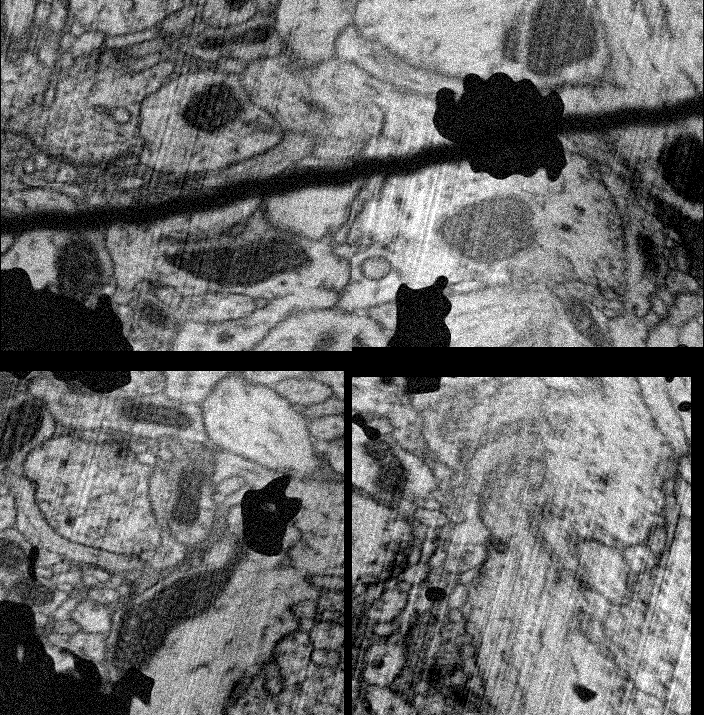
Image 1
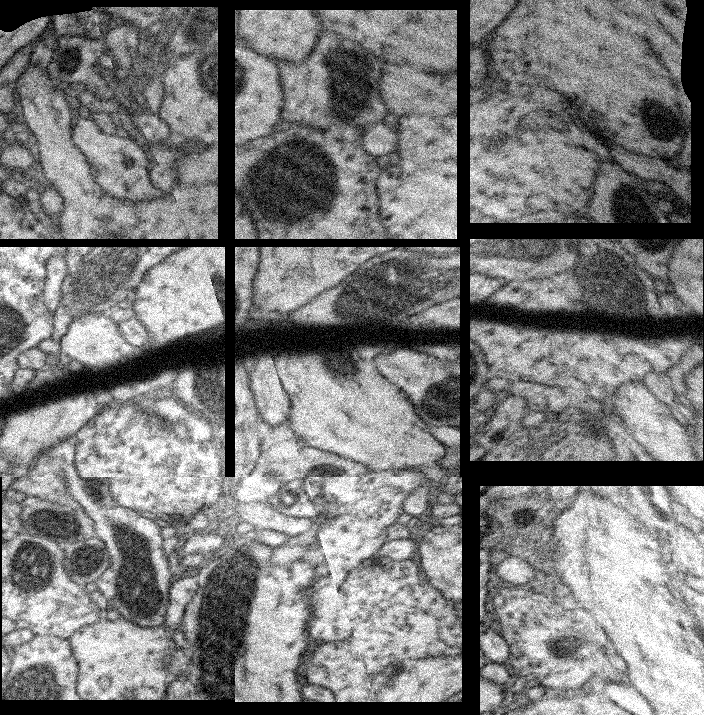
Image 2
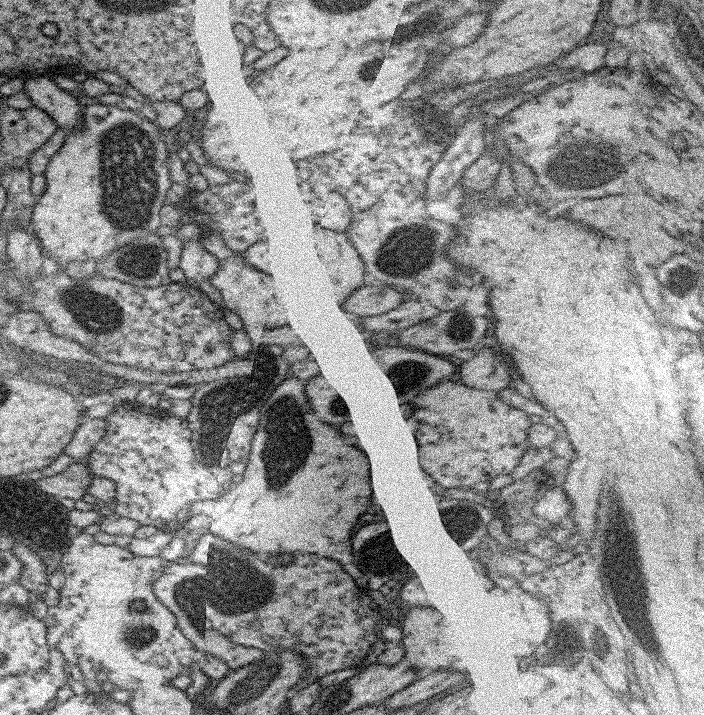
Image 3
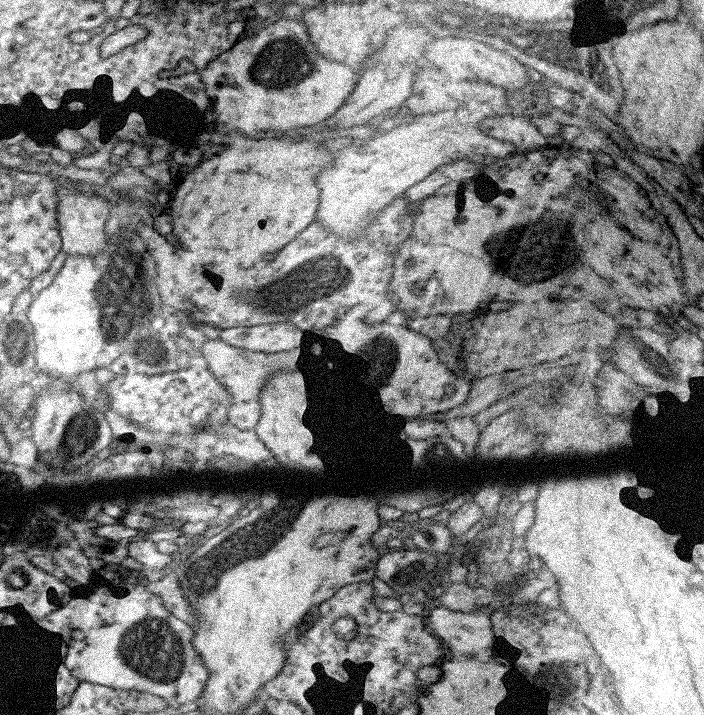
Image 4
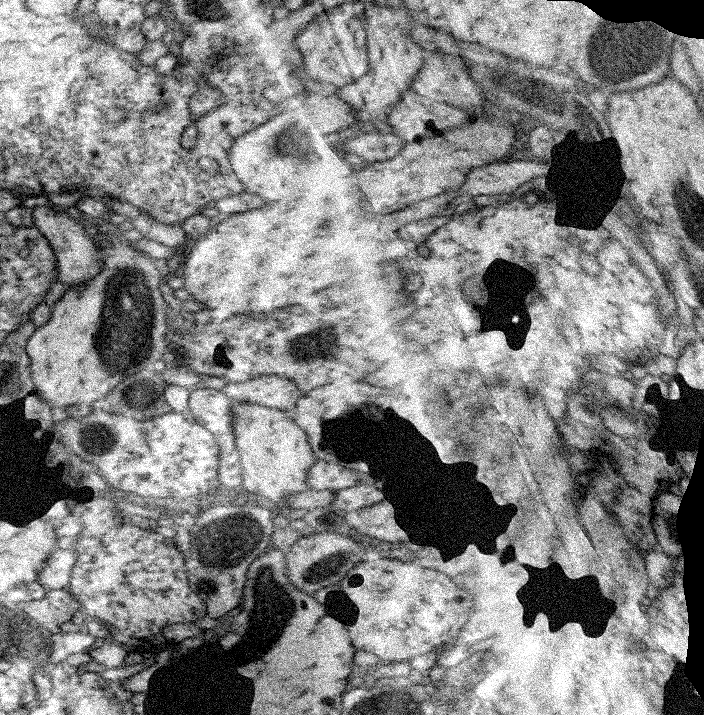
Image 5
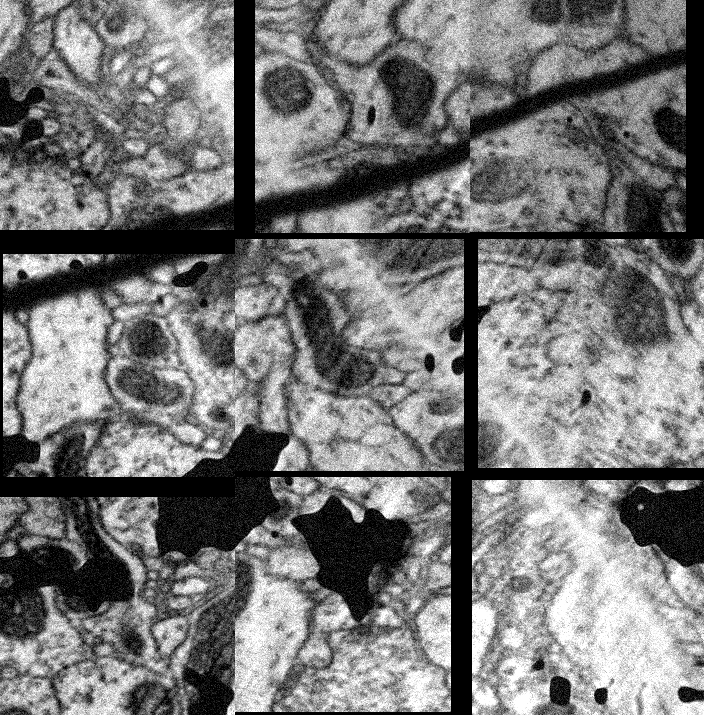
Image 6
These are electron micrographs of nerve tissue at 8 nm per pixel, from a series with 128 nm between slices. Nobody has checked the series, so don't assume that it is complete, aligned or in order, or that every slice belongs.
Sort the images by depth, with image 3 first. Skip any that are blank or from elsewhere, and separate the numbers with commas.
3, 5, 4, 1, 6, 2

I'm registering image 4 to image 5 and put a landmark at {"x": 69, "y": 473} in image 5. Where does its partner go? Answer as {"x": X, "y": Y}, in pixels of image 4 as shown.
{"x": 86, "y": 429}

